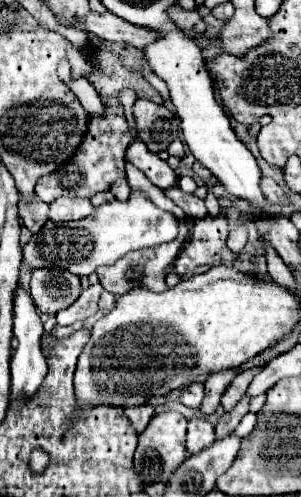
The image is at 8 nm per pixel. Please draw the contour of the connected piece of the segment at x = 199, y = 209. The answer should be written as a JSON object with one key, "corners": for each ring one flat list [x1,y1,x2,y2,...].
{"corners":[[178,186,166,188,166,190,162,190,162,192,164,192,176,206,180,206,188,218,206,218,206,216,208,216,206,204,204,204,204,200,200,200,198,196,186,194,186,192,182,192]]}

